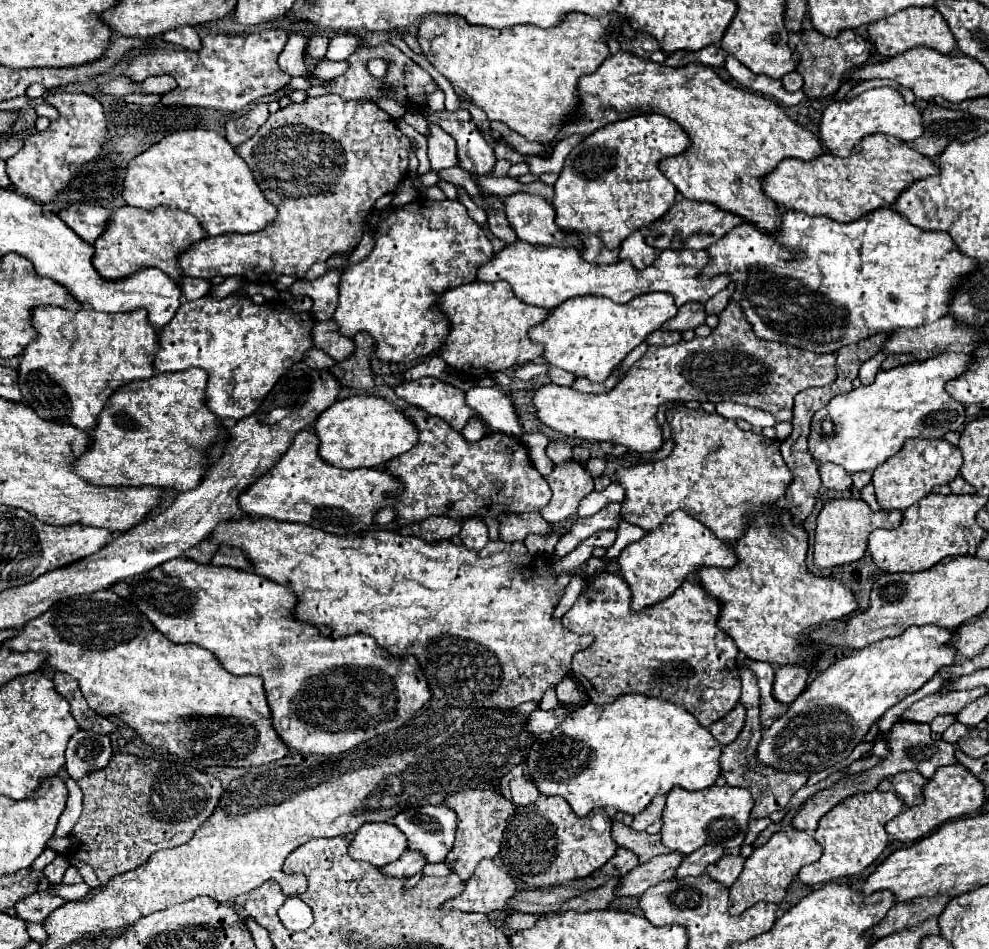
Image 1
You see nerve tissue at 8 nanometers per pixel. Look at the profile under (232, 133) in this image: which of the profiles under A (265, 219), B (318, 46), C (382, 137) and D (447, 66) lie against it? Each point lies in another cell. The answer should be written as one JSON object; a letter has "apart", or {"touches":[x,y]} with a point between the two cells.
{"A":{"touches":[229,141]},"B":"apart","C":{"touches":[255,133]},"D":"apart"}

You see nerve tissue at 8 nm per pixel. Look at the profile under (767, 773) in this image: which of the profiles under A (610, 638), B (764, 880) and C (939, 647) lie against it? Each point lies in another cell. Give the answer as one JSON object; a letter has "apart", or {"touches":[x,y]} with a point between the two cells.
{"A":{"touches":[741,684]},"B":"apart","C":{"touches":[771,765]}}

